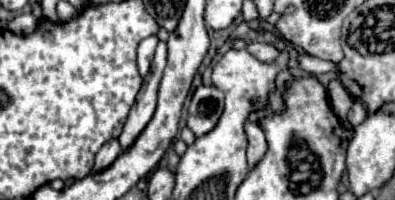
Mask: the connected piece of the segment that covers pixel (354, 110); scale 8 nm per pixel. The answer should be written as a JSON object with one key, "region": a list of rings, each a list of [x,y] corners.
{"region":[[[355,102],[355,104],[351,106],[349,114],[347,114],[347,120],[351,122],[351,126],[359,126],[365,118],[367,118],[367,110],[365,110],[365,106],[363,106],[361,102]]]}

